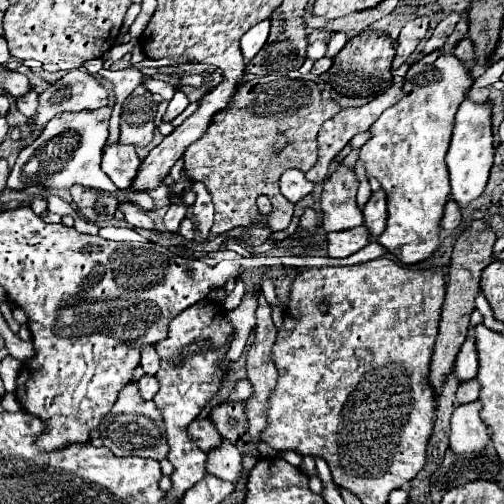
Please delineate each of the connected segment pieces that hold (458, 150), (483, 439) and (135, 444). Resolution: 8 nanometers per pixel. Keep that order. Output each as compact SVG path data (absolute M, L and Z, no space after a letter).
M463 101L457 115L451 145L445 157L445 163L451 173L451 199L457 201L459 207L469 205L477 199L489 179L489 169L493 165L493 137L491 137L491 105L475 105L473 101Z
M481 403L459 405L451 417L451 451L453 455L481 453L489 443L487 425L479 417Z
M129 383L121 389L113 409L103 417L101 425L99 425L99 433L101 433L101 441L107 449L111 449L113 455L117 457L129 457L129 455L137 455L143 459L155 459L155 461L163 461L167 457L167 441L165 441L165 427L163 427L163 419L155 407L153 401L145 401L139 395L137 383Z

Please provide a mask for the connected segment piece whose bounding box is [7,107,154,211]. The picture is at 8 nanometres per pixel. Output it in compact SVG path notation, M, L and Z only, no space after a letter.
M101 107L85 113L63 113L63 129L61 129L61 115L53 117L47 123L47 127L41 131L41 135L31 145L25 145L21 149L17 163L11 169L7 187L13 191L19 191L29 185L41 185L45 189L69 189L73 185L83 185L91 189L109 191L115 196L123 194L130 200L134 200L140 208L147 211L154 210L153 200L147 192L117 189L109 181L109 177L101 171L101 147L109 135L107 131L109 113L111 113L111 107Z

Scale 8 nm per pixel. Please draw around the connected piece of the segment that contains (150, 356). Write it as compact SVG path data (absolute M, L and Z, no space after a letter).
M147 345L147 347L141 351L141 367L143 367L143 371L149 373L149 375L155 375L155 373L157 373L157 369L159 369L159 357L157 357L153 345Z

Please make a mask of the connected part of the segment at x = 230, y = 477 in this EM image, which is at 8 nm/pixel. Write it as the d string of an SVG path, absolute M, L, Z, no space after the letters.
M221 439L221 445L213 451L209 451L207 473L217 475L219 479L225 479L231 483L239 479L239 475L241 475L241 453L229 439Z

